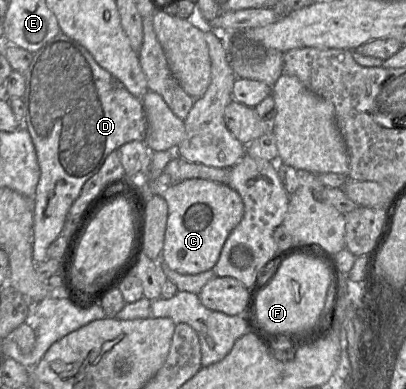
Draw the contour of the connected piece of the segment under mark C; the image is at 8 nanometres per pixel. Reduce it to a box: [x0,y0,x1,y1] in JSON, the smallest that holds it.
[150,178,244,275]

